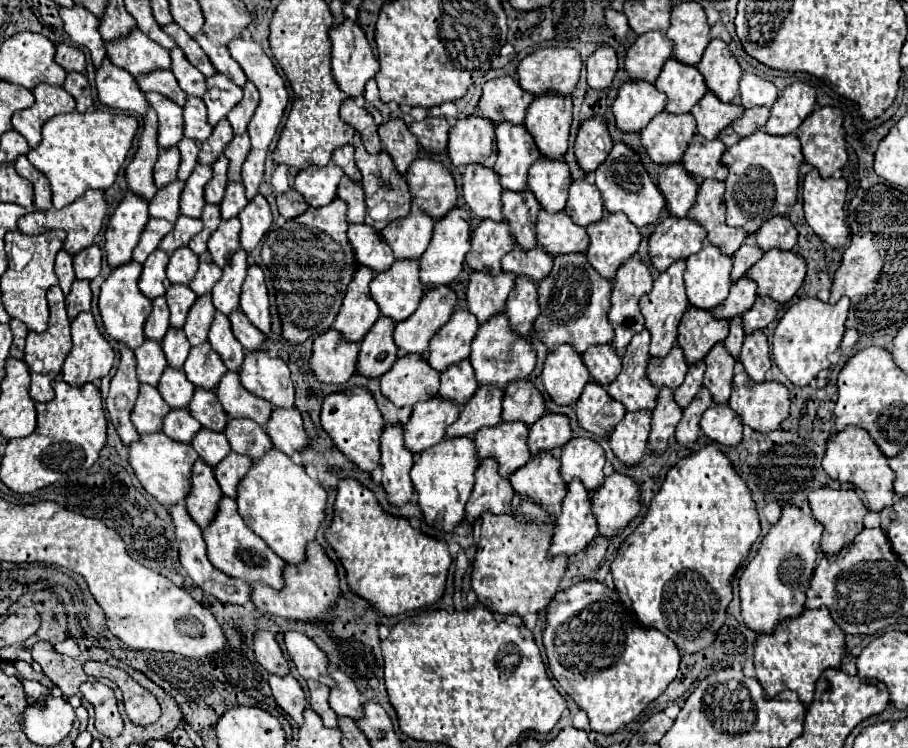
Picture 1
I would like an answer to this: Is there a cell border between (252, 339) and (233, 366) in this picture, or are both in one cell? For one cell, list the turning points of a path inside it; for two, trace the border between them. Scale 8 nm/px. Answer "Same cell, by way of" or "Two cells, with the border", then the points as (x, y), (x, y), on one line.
Two cells, with the border (229, 317), (234, 336), (236, 337), (236, 340), (238, 340), (238, 342), (240, 342), (240, 344), (244, 347), (244, 350), (247, 353)

